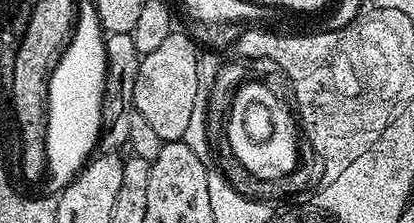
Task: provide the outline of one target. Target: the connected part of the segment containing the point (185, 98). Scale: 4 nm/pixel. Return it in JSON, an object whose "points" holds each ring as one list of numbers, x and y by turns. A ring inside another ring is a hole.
{"points":[[174,31,166,35,166,40,154,51,140,58,138,79,134,83,134,109,165,142,181,140,190,124,194,99,197,98,200,56,197,42,188,33]]}

